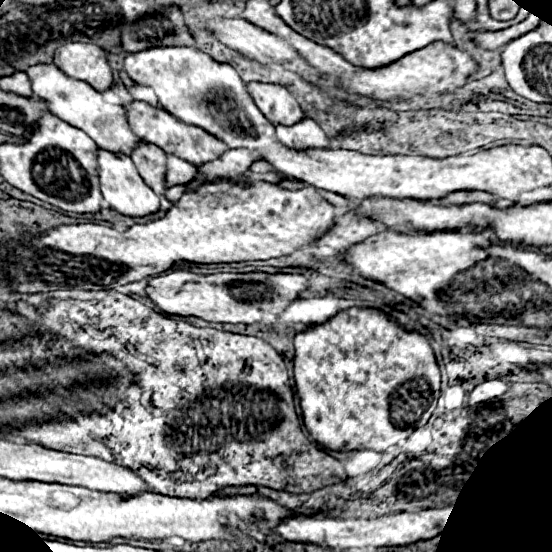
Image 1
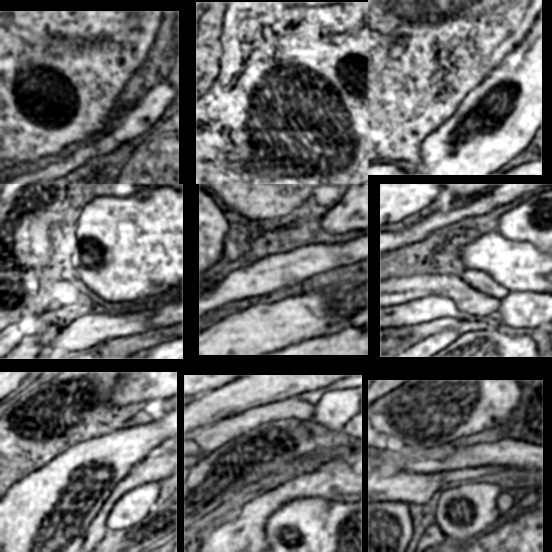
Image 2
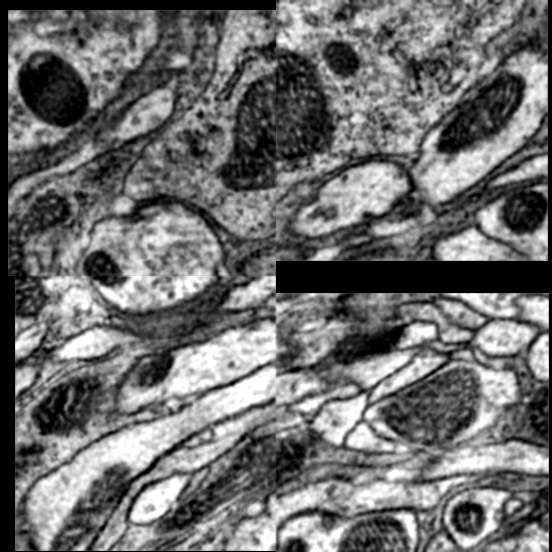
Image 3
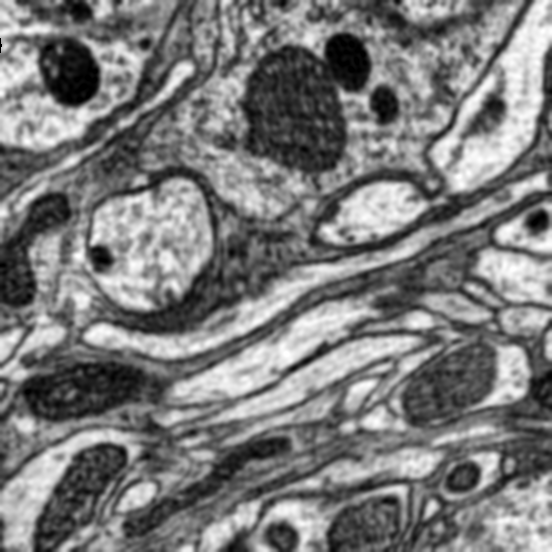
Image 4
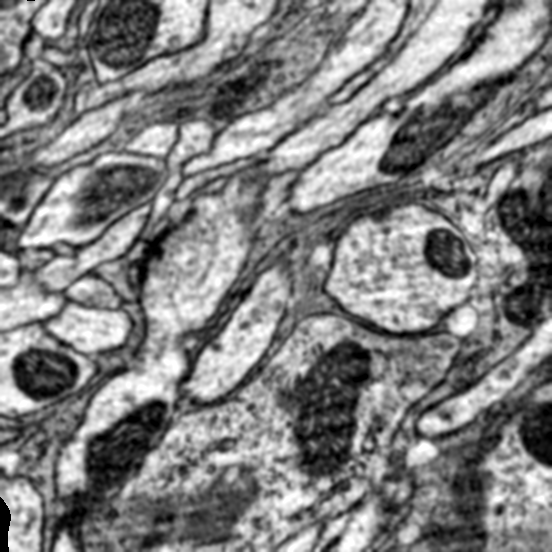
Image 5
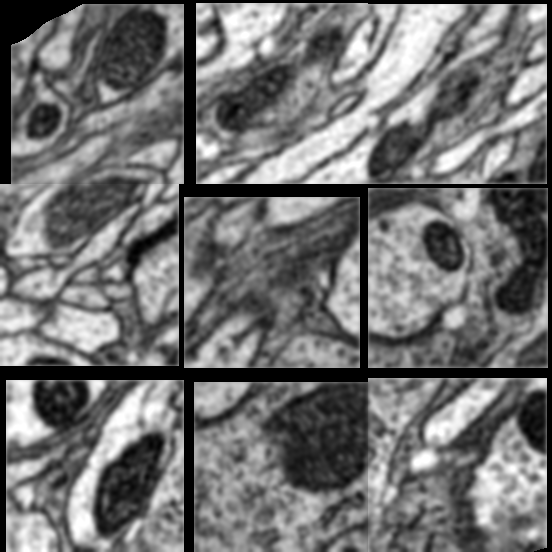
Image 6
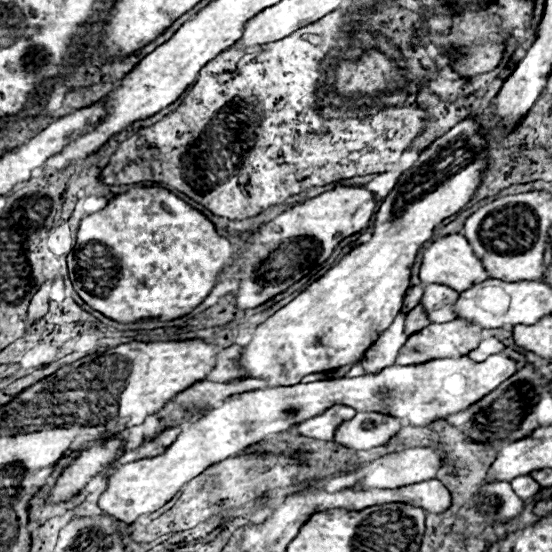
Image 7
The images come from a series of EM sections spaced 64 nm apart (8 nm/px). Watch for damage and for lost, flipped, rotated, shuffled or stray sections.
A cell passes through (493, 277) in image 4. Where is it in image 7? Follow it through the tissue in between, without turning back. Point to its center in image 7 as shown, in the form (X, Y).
(450, 261)

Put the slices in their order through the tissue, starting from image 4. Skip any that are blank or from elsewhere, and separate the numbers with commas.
4, 2, 3, 6, 5, 1, 7

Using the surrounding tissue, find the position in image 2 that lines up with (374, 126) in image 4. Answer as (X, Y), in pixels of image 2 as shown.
(373, 120)

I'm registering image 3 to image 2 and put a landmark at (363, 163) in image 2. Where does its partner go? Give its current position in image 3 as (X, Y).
(346, 146)

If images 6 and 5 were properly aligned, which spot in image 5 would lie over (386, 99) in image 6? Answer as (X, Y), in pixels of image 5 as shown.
(409, 86)

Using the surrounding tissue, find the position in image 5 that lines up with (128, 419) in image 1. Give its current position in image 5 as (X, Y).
(283, 485)

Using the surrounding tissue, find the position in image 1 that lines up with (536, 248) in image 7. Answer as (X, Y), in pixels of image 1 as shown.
(51, 145)

